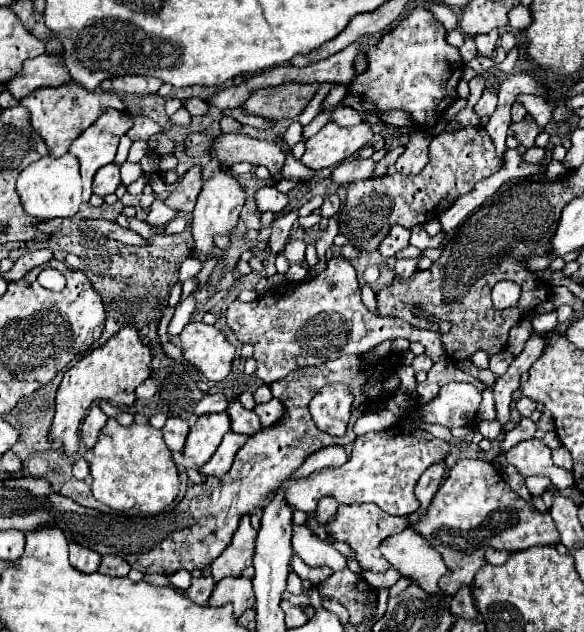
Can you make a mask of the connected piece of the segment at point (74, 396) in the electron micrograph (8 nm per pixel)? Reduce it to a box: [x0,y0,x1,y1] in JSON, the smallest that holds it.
[49,326,151,456]

